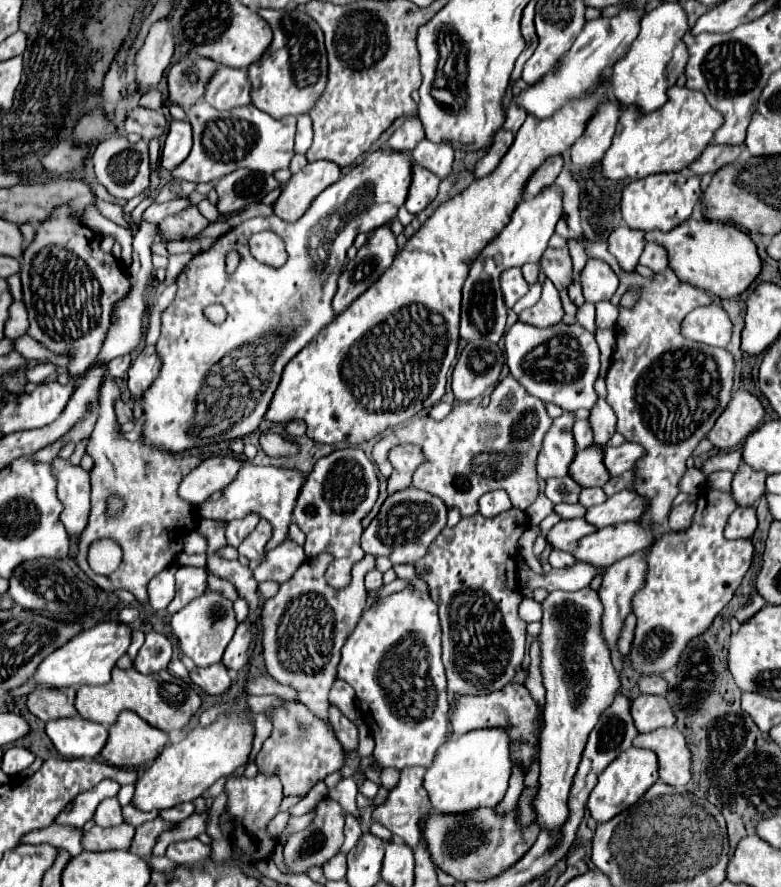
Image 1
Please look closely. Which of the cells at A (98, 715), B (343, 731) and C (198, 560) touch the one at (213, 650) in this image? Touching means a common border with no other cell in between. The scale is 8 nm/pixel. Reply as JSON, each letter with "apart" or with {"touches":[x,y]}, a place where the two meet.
{"A":"apart","B":"apart","C":"apart"}

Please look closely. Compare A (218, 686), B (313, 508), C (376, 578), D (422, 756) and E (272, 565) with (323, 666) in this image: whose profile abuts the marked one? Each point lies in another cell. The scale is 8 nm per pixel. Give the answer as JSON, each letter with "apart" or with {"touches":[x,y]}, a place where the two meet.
{"A":"apart","B":{"touches":[328,565]},"C":{"touches":[363,580]},"D":{"touches":[345,640]},"E":{"touches":[294,573]}}

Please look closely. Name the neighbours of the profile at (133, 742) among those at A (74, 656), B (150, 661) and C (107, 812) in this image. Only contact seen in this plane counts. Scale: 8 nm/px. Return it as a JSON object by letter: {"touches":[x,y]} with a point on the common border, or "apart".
{"A":"apart","B":"apart","C":"apart"}

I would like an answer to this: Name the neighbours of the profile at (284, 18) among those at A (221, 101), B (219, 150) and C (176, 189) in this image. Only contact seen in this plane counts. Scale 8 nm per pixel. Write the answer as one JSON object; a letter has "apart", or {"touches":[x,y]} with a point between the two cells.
{"A":{"touches":[249,85]},"B":{"touches":[269,114]},"C":"apart"}

